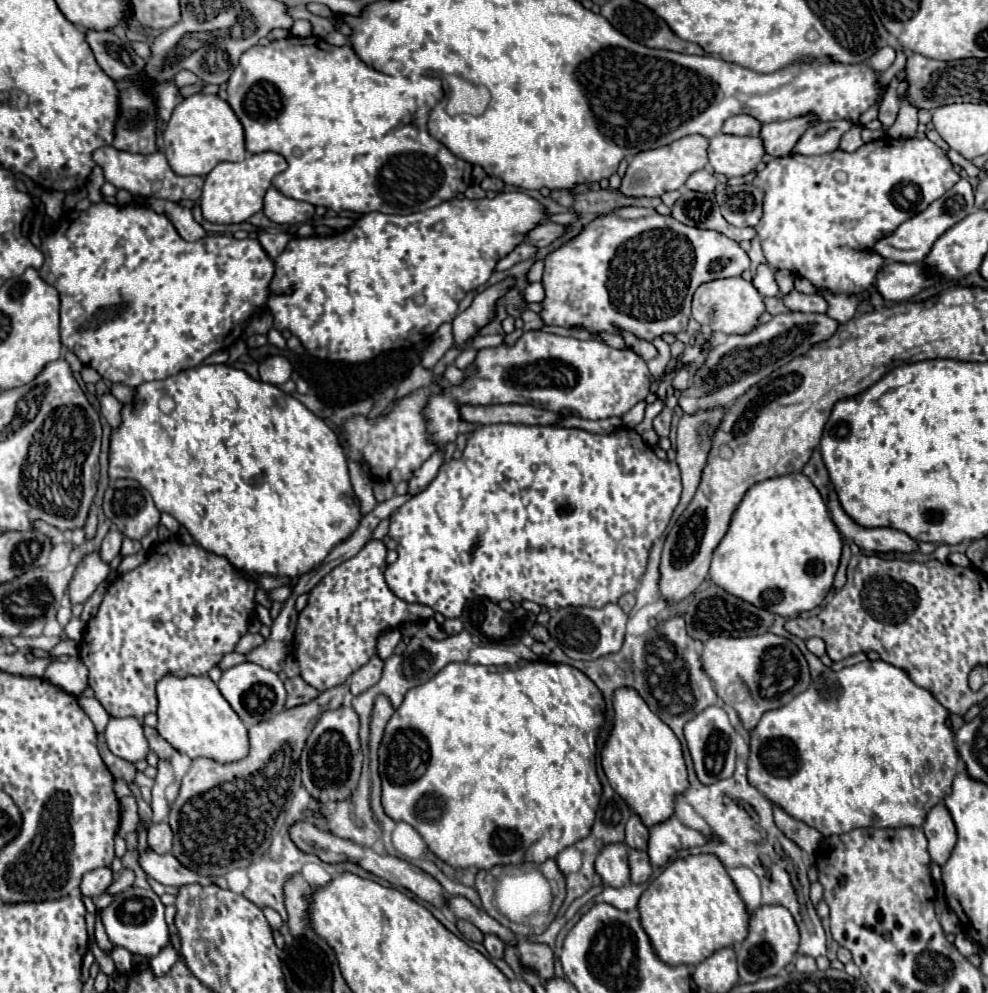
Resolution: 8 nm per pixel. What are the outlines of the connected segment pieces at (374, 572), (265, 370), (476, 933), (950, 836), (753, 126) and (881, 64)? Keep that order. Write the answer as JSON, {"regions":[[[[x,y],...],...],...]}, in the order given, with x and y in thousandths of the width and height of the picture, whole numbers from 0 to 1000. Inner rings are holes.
{"regions":[[[[373,545],[359,561],[353,565],[347,565],[337,575],[333,575],[313,597],[313,605],[309,613],[303,617],[301,633],[299,633],[299,664],[305,672],[305,682],[319,692],[321,696],[331,696],[341,690],[347,690],[363,672],[367,672],[382,656],[382,644],[388,635],[396,631],[406,631],[412,625],[428,627],[430,623],[438,621],[438,613],[424,607],[412,607],[398,599],[398,595],[390,587],[390,559],[392,553],[388,545]]],[[[284,358],[272,360],[262,368],[262,378],[264,378],[264,384],[268,386],[284,388],[295,380],[295,366]]],[[[463,927],[463,936],[469,940],[469,944],[471,946],[475,946],[475,948],[481,948],[481,950],[489,950],[489,940],[479,932],[479,930],[475,930],[475,927]]],[[[954,809],[946,811],[940,821],[936,823],[936,829],[932,831],[940,849],[940,861],[942,865],[952,871],[956,865],[961,865],[967,849],[969,849],[969,839],[967,839],[967,829]]],[[[744,116],[744,118],[736,120],[732,126],[732,134],[738,134],[738,136],[766,138],[768,130],[770,130],[770,124],[766,124],[766,120],[762,120],[760,116]]],[[[894,47],[882,56],[882,64],[885,70],[898,70],[906,61],[907,52],[901,47]]]]}

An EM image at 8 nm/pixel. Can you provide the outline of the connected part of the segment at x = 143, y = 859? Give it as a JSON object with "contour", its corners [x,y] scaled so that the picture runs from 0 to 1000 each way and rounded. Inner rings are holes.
{"contour":[[[129,789],[134,800],[139,805],[140,818],[144,827],[144,834],[140,840],[139,857],[141,857],[141,871],[143,875],[157,887],[165,889],[165,891],[189,891],[189,889],[220,889],[222,893],[230,893],[226,883],[203,883],[187,873],[183,873],[183,869],[179,869],[179,865],[173,859],[161,861],[157,857],[153,857],[149,853],[149,833],[153,827],[153,813],[145,806],[142,795],[138,789]]]}

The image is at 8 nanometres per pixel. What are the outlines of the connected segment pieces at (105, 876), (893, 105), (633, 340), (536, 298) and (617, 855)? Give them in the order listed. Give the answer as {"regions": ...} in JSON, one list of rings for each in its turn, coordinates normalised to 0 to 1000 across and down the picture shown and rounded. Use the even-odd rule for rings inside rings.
{"regions":[[[[98,873],[94,877],[90,877],[86,883],[84,883],[84,889],[82,889],[82,901],[88,901],[92,905],[100,903],[106,899],[106,895],[112,891],[114,883],[112,883],[112,873]]],[[[904,80],[900,92],[896,94],[896,100],[890,108],[890,122],[896,126],[896,128],[902,128],[908,120],[908,112],[910,112],[910,100],[908,100],[908,94],[906,94],[906,88],[908,88],[908,80]]],[[[629,333],[629,337],[632,340],[635,349],[640,351],[653,364],[657,364],[665,359],[666,353],[659,344],[648,341],[633,333]]],[[[547,284],[538,285],[530,292],[530,300],[534,304],[548,305],[551,299],[551,291]]],[[[616,849],[604,861],[602,877],[612,891],[631,893],[637,889],[637,853],[633,849]]]]}

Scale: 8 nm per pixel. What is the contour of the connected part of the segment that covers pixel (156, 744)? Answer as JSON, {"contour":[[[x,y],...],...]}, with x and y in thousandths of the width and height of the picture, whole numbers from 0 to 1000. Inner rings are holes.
{"contour":[[[145,728],[145,736],[147,736],[147,742],[151,746],[153,756],[157,756],[161,764],[173,764],[173,760],[175,760],[177,754],[159,738],[159,734],[155,734],[155,732],[151,732],[151,730]]]}

